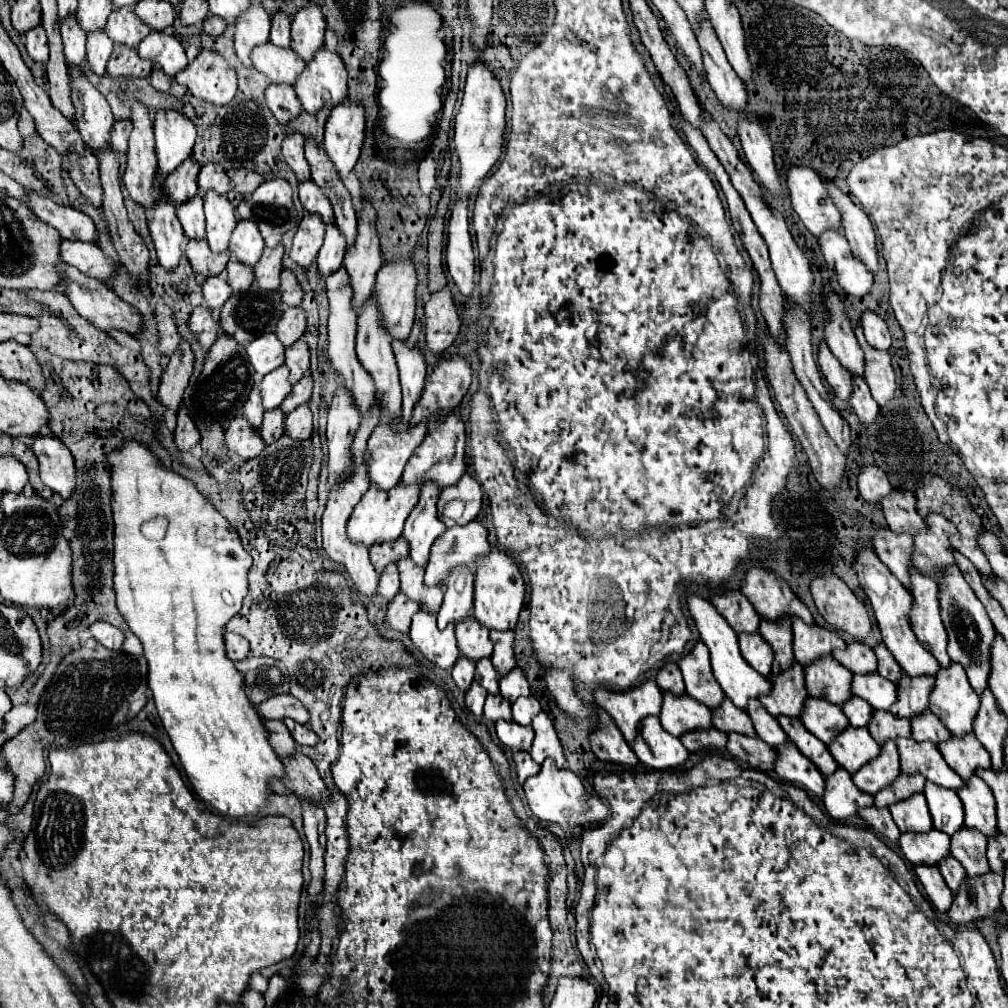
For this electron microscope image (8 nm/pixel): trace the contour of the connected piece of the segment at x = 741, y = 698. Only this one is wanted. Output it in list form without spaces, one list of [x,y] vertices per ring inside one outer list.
[[[687,595],[687,609],[695,621],[695,627],[703,639],[703,643],[709,647],[709,653],[711,653],[711,669],[713,669],[713,675],[717,679],[717,683],[721,685],[723,693],[739,707],[739,709],[747,709],[747,699],[755,697],[759,699],[759,695],[763,695],[771,685],[769,681],[759,675],[751,665],[745,663],[745,659],[741,657],[741,651],[739,651],[739,643],[737,643],[737,633],[731,629],[731,625],[723,619],[723,615],[717,613],[717,609],[707,601],[703,599],[701,595]]]

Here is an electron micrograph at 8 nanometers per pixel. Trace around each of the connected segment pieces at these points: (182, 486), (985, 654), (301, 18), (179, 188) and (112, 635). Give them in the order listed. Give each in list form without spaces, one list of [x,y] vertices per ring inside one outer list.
[[[125,439],[121,443],[121,447],[117,447],[115,451],[111,451],[107,455],[107,461],[111,465],[111,509],[113,509],[113,523],[115,523],[115,531],[113,531],[113,545],[115,545],[115,549],[113,549],[113,567],[115,567],[113,569],[113,589],[115,589],[115,597],[117,597],[117,609],[125,617],[131,631],[143,643],[143,651],[145,651],[145,657],[149,663],[149,689],[153,691],[159,719],[171,737],[171,743],[173,743],[173,747],[175,747],[175,751],[185,767],[185,773],[187,773],[195,793],[203,801],[207,801],[217,813],[227,815],[227,817],[239,819],[241,815],[257,815],[263,811],[263,807],[267,803],[267,795],[271,793],[269,781],[285,779],[285,775],[283,775],[283,767],[281,767],[277,753],[269,745],[261,717],[257,715],[255,707],[249,703],[249,699],[245,695],[243,675],[239,671],[235,671],[235,663],[225,655],[225,643],[223,643],[223,629],[229,623],[229,619],[233,619],[239,613],[239,609],[243,607],[243,599],[247,595],[247,587],[249,587],[247,573],[249,573],[251,563],[253,563],[251,555],[243,549],[237,531],[233,531],[231,523],[217,511],[213,501],[209,497],[205,497],[195,487],[195,483],[191,479],[181,477],[179,473],[167,469],[143,443],[139,443],[135,439]]]
[[[957,565],[943,567],[943,573],[939,575],[939,605],[941,605],[941,619],[947,629],[947,637],[949,637],[947,653],[951,661],[957,661],[963,665],[971,687],[981,695],[989,679],[989,657],[991,657],[991,643],[995,637],[995,627],[985,607],[981,605],[981,601],[975,597],[969,583],[963,579]]]
[[[315,3],[303,5],[291,21],[291,47],[305,61],[309,61],[311,55],[315,55],[315,51],[323,45],[325,27],[327,23],[321,13],[321,7]]]
[[[191,157],[183,161],[183,165],[179,165],[179,169],[175,169],[167,181],[165,181],[165,189],[167,189],[167,195],[169,199],[175,203],[175,205],[181,205],[185,203],[187,199],[191,199],[199,185],[197,185],[197,173],[199,173],[201,165],[195,163]]]
[[[97,621],[89,627],[91,635],[101,643],[105,645],[107,649],[121,649],[123,641],[125,641],[125,635],[121,629],[113,627],[111,623],[105,623],[105,621]]]

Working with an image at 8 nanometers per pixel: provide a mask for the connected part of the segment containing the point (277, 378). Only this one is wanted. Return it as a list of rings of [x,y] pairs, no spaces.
[[[285,365],[277,367],[275,371],[271,371],[267,377],[263,377],[261,381],[261,397],[263,397],[263,407],[271,409],[271,407],[279,407],[283,403],[283,399],[289,395],[291,391],[291,383],[289,383],[289,369]]]

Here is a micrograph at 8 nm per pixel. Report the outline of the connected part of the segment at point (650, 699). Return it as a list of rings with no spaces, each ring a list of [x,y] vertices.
[[[647,679],[639,687],[625,691],[609,691],[605,687],[597,687],[593,697],[611,715],[627,743],[635,739],[641,719],[659,715],[661,711],[661,689],[657,687],[655,679]]]

